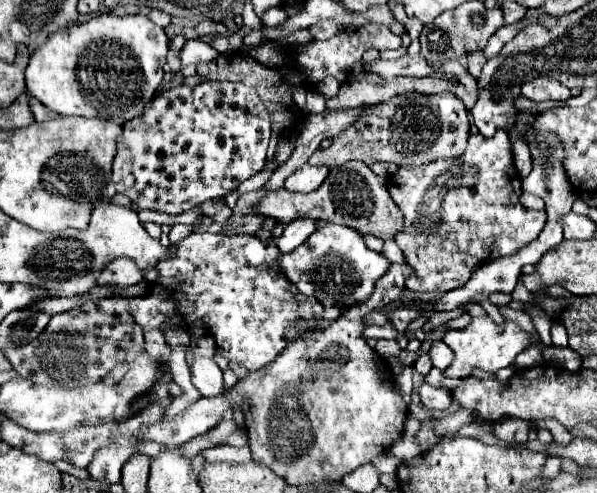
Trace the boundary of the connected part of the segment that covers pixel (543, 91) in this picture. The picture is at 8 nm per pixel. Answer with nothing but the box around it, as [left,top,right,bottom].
[522,76,570,102]

